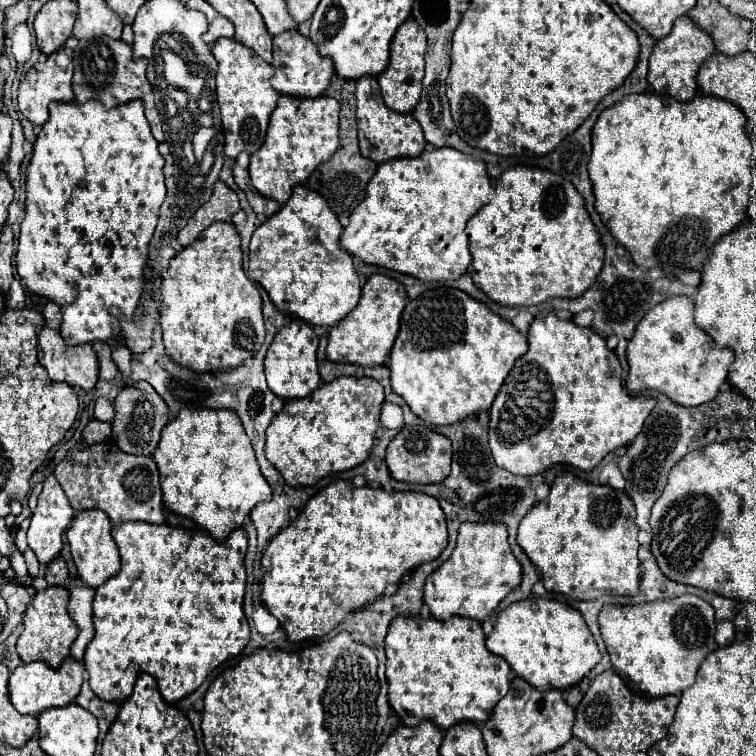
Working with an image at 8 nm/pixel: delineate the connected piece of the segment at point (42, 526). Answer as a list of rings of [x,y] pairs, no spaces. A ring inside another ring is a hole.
[[[53,474],[47,476],[27,532],[29,546],[37,554],[37,560],[41,564],[49,564],[53,558],[59,556],[63,548],[63,532],[73,516],[75,510],[63,494],[57,478]]]

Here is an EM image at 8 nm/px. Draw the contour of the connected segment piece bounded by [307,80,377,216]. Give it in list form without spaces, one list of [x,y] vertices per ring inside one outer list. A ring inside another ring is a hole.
[[[347,80],[343,84],[343,92],[341,92],[341,130],[339,130],[339,138],[341,138],[341,142],[339,142],[337,152],[333,154],[333,158],[329,162],[321,164],[309,176],[307,186],[309,186],[309,190],[321,194],[335,214],[349,216],[357,208],[357,204],[365,198],[367,182],[371,180],[371,176],[377,170],[377,164],[373,160],[363,158],[359,154],[357,124],[355,124],[355,82],[353,80]]]

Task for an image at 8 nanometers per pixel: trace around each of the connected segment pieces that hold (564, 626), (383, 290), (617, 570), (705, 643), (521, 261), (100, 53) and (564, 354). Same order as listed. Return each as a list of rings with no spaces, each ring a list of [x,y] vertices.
[[[529,596],[505,608],[487,638],[487,650],[505,658],[511,670],[537,690],[567,690],[581,682],[601,660],[583,616],[557,600]]]
[[[373,274],[371,278],[367,278],[361,290],[359,304],[329,332],[327,358],[331,362],[347,362],[347,364],[359,364],[359,366],[385,364],[393,348],[393,342],[397,338],[399,320],[405,304],[407,304],[407,298],[405,298],[403,284],[383,274]]]
[[[573,474],[557,476],[549,496],[533,506],[527,518],[519,524],[517,542],[531,558],[533,566],[541,572],[541,580],[549,592],[563,594],[571,600],[597,600],[605,594],[635,596],[639,590],[635,506],[625,492],[617,492],[611,486],[587,484]]]
[[[693,594],[637,606],[603,606],[599,626],[613,670],[645,698],[681,694],[695,682],[707,654],[717,650],[715,614],[705,600]]]
[[[515,166],[503,172],[495,184],[495,198],[467,222],[467,236],[473,256],[471,278],[475,286],[483,290],[489,300],[507,308],[535,306],[549,298],[579,298],[595,284],[603,268],[603,246],[581,194],[569,180],[543,168]]]
[[[97,36],[91,40],[79,40],[79,46],[73,52],[73,64],[75,64],[75,74],[73,74],[73,92],[77,102],[87,102],[87,100],[101,100],[107,108],[109,106],[121,106],[133,100],[143,100],[147,120],[151,122],[151,132],[157,142],[163,142],[163,128],[161,128],[161,118],[155,110],[155,98],[151,84],[145,76],[145,64],[133,60],[133,48],[121,40],[107,38],[107,36]]]
[[[549,312],[545,320],[533,320],[527,342],[529,352],[515,362],[499,396],[489,408],[489,444],[499,468],[519,476],[543,474],[553,464],[569,464],[583,472],[591,472],[609,452],[629,446],[635,440],[645,418],[653,410],[655,400],[629,396],[625,392],[621,384],[621,364],[599,334],[575,326],[571,320],[559,320]]]

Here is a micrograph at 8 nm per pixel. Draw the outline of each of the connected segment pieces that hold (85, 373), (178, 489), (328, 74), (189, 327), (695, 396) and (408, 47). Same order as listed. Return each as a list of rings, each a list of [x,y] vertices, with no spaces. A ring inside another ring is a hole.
[[[43,328],[39,334],[39,362],[53,382],[65,382],[83,390],[95,388],[99,380],[99,362],[91,344],[67,346],[59,330]]]
[[[183,408],[165,428],[161,434],[161,442],[153,452],[153,460],[161,474],[161,490],[163,490],[163,504],[169,512],[191,518],[195,524],[205,528],[217,542],[227,540],[235,528],[243,524],[249,512],[259,502],[271,500],[271,488],[261,474],[253,446],[249,436],[243,430],[237,414],[231,410],[189,410]]]
[[[289,30],[273,38],[273,68],[275,68],[275,74],[271,76],[273,90],[285,96],[295,96],[295,98],[321,96],[335,74],[331,58],[323,58],[321,54],[317,54],[317,48],[309,38]]]
[[[231,222],[211,224],[191,246],[183,248],[169,262],[169,270],[163,276],[161,294],[163,294],[161,328],[163,328],[165,352],[179,366],[187,366],[189,370],[195,370],[195,372],[231,370],[259,352],[265,340],[261,294],[243,272],[241,244],[239,244],[237,230]]]
[[[673,296],[649,310],[635,328],[627,344],[629,374],[625,386],[629,392],[663,392],[679,406],[699,406],[717,396],[731,362],[733,352],[717,348],[709,334],[693,322],[693,302],[687,296]]]
[[[409,18],[405,24],[399,26],[399,30],[393,36],[391,42],[391,60],[389,66],[377,76],[381,94],[385,104],[395,112],[411,112],[421,96],[421,80],[423,80],[423,68],[425,68],[425,48],[427,48],[427,36],[425,30]]]

